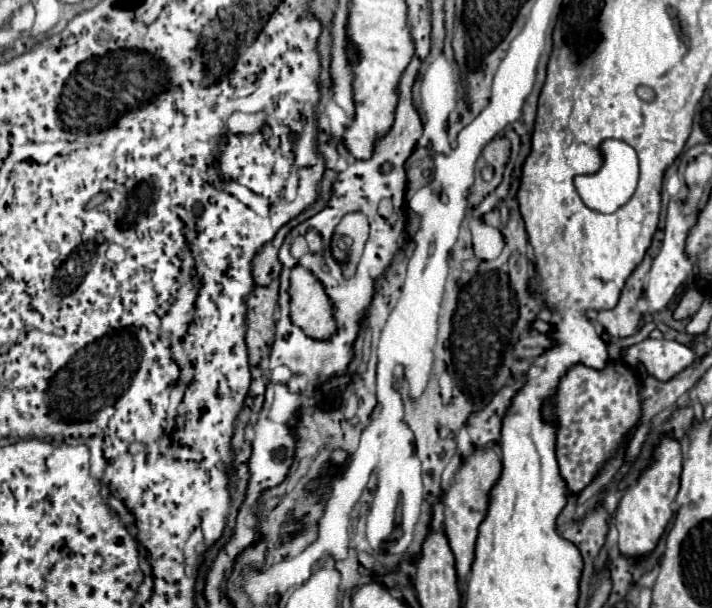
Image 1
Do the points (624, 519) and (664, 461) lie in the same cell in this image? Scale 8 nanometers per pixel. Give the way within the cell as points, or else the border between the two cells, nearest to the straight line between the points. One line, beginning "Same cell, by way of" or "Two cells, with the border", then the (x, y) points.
Same cell, by way of (650, 501), (650, 484)

